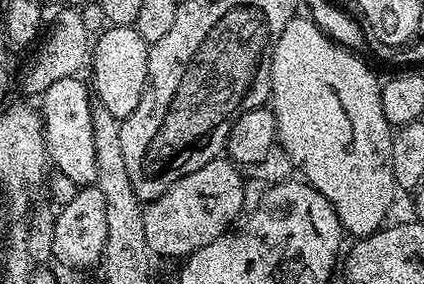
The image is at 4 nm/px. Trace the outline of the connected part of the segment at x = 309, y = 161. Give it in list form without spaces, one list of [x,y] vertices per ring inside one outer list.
[[[296,16],[288,28],[280,32],[280,40],[274,46],[268,99],[278,129],[277,145],[286,150],[299,171],[302,169],[301,177],[330,201],[343,231],[347,235],[354,234],[355,239],[366,238],[382,229],[396,195],[392,176],[394,136],[384,116],[384,104],[380,104],[380,78],[358,57],[355,51],[331,39],[311,17]]]

